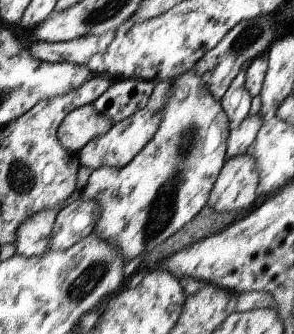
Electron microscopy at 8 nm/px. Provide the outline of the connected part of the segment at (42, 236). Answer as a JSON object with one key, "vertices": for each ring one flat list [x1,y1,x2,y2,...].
{"vertices":[[59,208,41,210,35,216,27,218,27,222,23,222,17,230,16,253,39,258,51,251,49,240,53,236,53,226,55,226,54,223,59,212]]}

